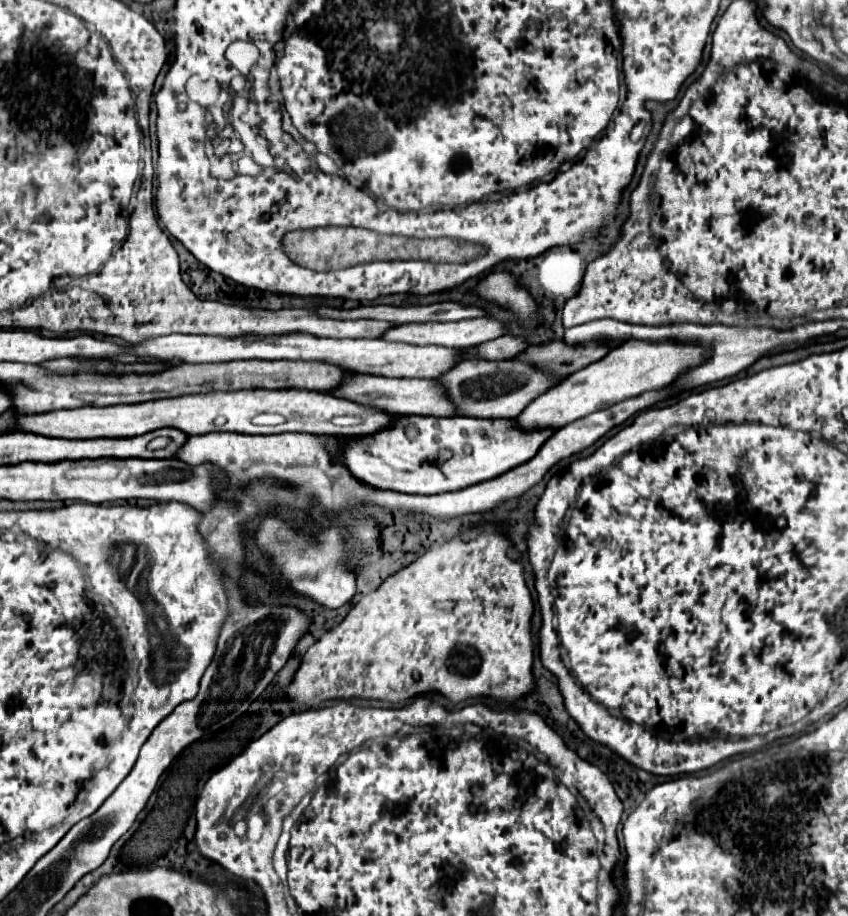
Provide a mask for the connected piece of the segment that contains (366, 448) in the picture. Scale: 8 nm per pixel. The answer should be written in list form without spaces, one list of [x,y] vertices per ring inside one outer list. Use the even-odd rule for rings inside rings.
[[[399,415],[395,419],[395,427],[387,427],[375,435],[365,437],[353,437],[351,443],[347,443],[343,451],[343,463],[349,467],[349,471],[359,477],[361,481],[377,487],[377,489],[393,489],[401,493],[421,493],[421,495],[433,495],[433,493],[445,493],[445,491],[457,491],[465,489],[469,485],[481,483],[485,479],[493,479],[507,469],[513,469],[529,459],[533,459],[539,451],[539,447],[553,435],[555,431],[535,431],[535,435],[523,435],[521,431],[511,431],[509,419],[471,419],[471,417],[419,417],[419,415]],[[451,449],[453,459],[439,463],[439,451]]]

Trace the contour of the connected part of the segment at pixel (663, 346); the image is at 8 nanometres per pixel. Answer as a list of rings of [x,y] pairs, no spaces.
[[[639,339],[625,341],[601,361],[591,363],[581,371],[575,371],[563,383],[559,383],[557,387],[549,389],[533,403],[529,403],[529,407],[515,419],[517,427],[523,431],[545,429],[545,427],[551,427],[551,429],[565,427],[575,419],[583,419],[585,415],[611,407],[623,399],[631,399],[651,389],[667,387],[667,383],[671,383],[675,375],[683,375],[687,367],[695,367],[695,363],[703,363],[703,359],[709,359],[709,357],[711,357],[711,351],[693,343],[671,343],[671,341],[651,343],[651,341],[639,341]]]

